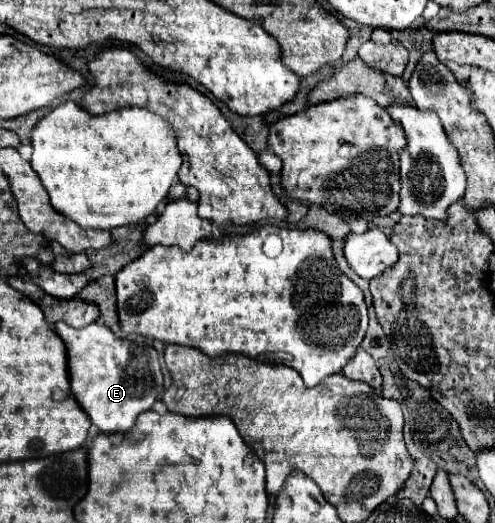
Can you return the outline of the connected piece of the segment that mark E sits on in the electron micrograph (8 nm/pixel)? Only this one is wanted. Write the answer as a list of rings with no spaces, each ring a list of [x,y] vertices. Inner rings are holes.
[[[58,322],[54,330],[66,346],[72,398],[100,432],[130,430],[138,414],[150,410],[154,400],[164,394],[158,354],[144,338],[128,336],[120,340],[100,322],[84,328],[72,328],[66,322]]]

